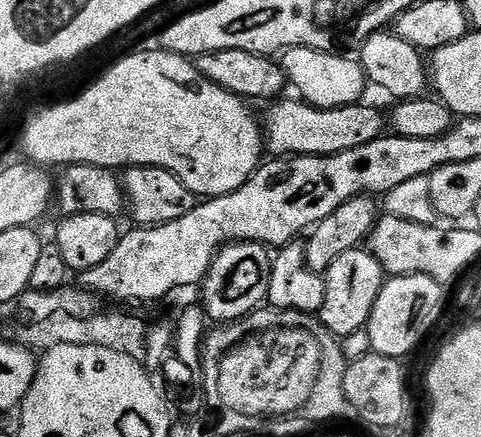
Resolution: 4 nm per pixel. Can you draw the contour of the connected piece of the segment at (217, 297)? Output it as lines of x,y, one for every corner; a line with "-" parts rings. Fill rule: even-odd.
225,244
206,274
202,307
212,322
231,322
249,316
267,301
272,273
272,256
263,244

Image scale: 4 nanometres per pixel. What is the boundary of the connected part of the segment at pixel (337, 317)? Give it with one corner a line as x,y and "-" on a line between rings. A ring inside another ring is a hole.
367,247
351,248
346,250
346,254
338,254
338,258
334,258
328,271
323,273
323,278
326,298
318,313
323,331
343,338
346,334
354,334
354,330
367,328
374,302
378,302
378,294
386,279
386,273
378,258
374,258
374,254

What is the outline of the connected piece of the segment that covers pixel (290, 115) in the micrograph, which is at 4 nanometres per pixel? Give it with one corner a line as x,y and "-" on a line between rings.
299,98
293,100
281,99
281,104
273,103
272,109
268,112
268,117
263,117
262,131
266,137
266,148
269,153
277,157
284,158
289,154
292,156
333,156
346,150
354,150
358,146
366,146
366,142
374,142
385,135
386,116
376,108
367,108
367,103
361,102
351,104
345,108
313,108
311,104
305,104

